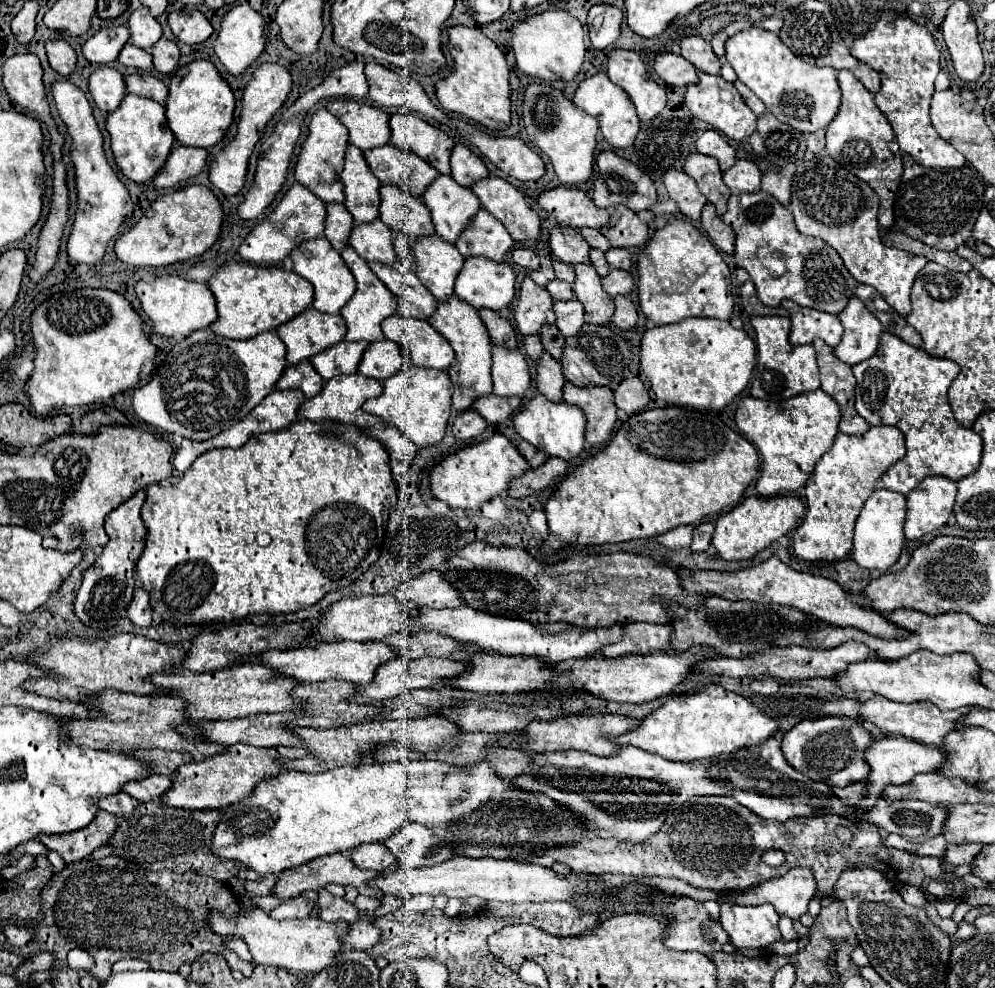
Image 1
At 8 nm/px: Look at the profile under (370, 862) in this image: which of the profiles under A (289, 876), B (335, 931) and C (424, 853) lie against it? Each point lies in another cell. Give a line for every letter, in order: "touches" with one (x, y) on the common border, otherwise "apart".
A: touches (361, 867)
B: apart
C: touches (390, 852)

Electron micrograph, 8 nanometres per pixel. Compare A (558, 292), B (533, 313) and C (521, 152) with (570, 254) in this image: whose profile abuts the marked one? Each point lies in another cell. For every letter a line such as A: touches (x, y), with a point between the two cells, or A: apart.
A: apart
B: apart
C: apart

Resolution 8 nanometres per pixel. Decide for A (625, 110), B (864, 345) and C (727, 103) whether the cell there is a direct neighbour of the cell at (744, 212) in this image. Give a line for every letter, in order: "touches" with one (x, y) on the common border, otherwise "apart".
A: apart
B: touches (846, 304)
C: apart

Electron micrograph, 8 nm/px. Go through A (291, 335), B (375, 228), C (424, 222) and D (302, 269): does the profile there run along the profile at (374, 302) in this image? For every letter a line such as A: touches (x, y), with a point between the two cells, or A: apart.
A: touches (345, 324)
B: touches (358, 254)
C: apart
D: touches (354, 279)

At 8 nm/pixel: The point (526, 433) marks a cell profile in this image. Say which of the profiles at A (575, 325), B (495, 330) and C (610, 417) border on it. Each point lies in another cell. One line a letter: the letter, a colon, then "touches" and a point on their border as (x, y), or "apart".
A: apart
B: apart
C: touches (584, 415)

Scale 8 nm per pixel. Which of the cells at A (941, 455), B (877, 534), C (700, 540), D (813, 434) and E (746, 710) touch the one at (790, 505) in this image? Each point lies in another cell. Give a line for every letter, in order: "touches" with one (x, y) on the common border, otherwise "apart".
A: apart
B: apart
C: touches (713, 532)
D: touches (775, 495)
E: apart

